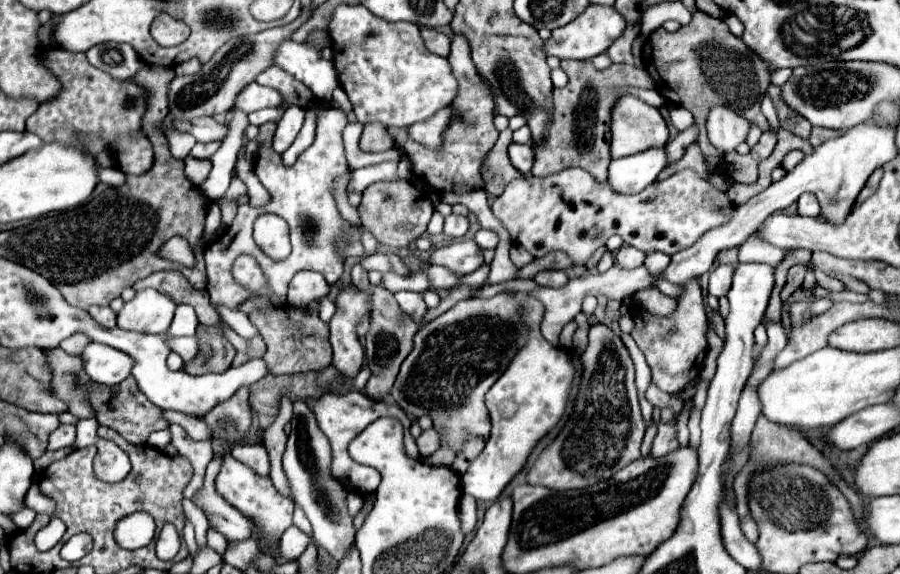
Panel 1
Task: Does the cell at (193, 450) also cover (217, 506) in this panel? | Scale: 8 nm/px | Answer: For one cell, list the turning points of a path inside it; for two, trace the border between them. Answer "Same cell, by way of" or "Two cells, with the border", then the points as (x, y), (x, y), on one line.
Two cells, with the border (191, 500), (193, 498), (193, 495), (203, 486), (207, 465), (214, 459), (215, 455)

